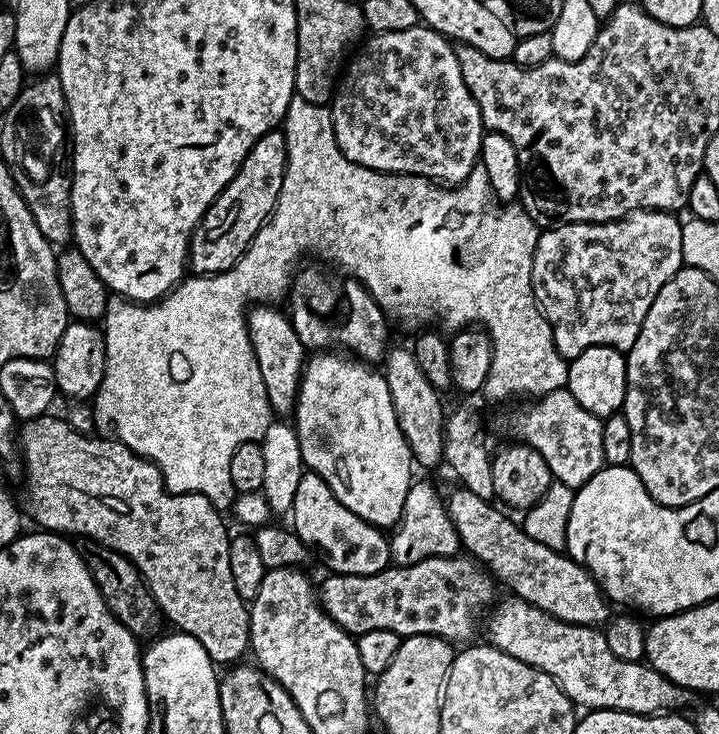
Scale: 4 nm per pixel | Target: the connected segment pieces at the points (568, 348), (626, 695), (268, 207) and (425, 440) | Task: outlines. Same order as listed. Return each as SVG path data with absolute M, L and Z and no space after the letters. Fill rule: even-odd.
M642 208L639 212L632 212L623 216L620 220L606 222L605 224L558 224L543 229L538 238L538 246L534 250L534 266L532 267L532 289L536 295L536 303L540 311L550 322L554 334L554 346L558 354L565 358L571 358L590 350L594 346L606 346L607 348L619 348L627 350L634 346L634 338L638 338L638 330L642 330L642 322L646 322L646 314L650 310L650 302L658 298L658 290L666 286L670 278L680 268L685 267L682 258L682 223L673 213L659 212L653 208Z
M514 594L505 597L505 600L497 599L487 613L487 643L510 654L510 658L518 658L518 662L526 662L550 674L573 704L581 709L609 708L654 716L684 710L680 708L691 709L697 703L697 693L691 688L670 682L670 678L658 674L658 670L651 668L647 662L626 662L615 657L599 627L562 622L546 614L546 610L538 610L530 602L519 600Z
M283 131L267 132L246 154L242 166L234 178L218 194L218 198L206 210L200 224L194 230L192 241L188 243L188 264L196 274L224 272L248 249L248 244L258 234L269 214L278 202L282 190L282 178L286 174L286 138Z
M389 347L382 361L382 375L388 383L394 414L398 418L402 438L406 438L406 446L410 446L413 461L424 468L432 468L436 463L439 465L444 458L446 407L440 401L443 400L441 393L436 392L430 382L426 382L426 374L422 374L418 362L414 362L411 347Z

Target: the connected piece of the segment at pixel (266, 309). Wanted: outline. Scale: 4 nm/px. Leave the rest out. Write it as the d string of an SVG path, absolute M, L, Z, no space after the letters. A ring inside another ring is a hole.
M256 306L247 313L248 337L252 343L254 358L258 362L259 383L262 385L263 395L264 392L268 395L267 407L276 414L291 413L295 409L300 378L304 374L306 363L304 343L298 338L291 319L283 311L281 312L276 306Z

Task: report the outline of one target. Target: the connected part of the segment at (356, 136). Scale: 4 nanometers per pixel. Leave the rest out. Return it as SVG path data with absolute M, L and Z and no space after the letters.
M417 26L410 30L394 30L393 32L378 32L369 35L363 41L359 51L351 57L347 67L343 69L336 85L336 91L330 101L330 107L332 110L332 125L336 131L336 141L342 150L342 154L346 154L346 158L350 158L350 162L361 164L370 170L394 172L402 176L421 176L441 186L455 186L462 183L471 174L472 168L479 161L480 143L486 131L480 117L480 111L470 94L470 90L466 90L466 82L462 82L462 66L458 66L455 47L433 28Z

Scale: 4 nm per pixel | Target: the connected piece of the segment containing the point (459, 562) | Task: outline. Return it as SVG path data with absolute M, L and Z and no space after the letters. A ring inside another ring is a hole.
M467 554L435 556L407 566L389 566L378 574L363 576L362 574L337 572L325 575L325 577L325 580L318 584L320 606L334 623L342 630L352 633L353 637L366 634L370 630L390 630L401 638L430 634L440 636L449 642L457 642L456 640L468 642L473 639L471 636L476 632L476 623L479 620L481 623L482 617L494 600L494 595L492 596L493 577Z

